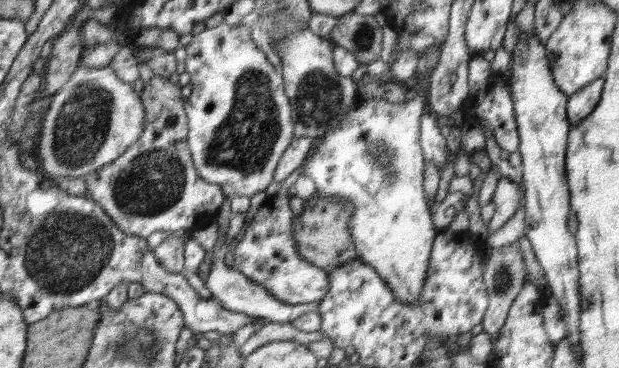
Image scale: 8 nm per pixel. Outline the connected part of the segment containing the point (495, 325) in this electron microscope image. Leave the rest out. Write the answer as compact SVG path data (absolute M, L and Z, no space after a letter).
M518 243L494 249L492 257L483 270L483 280L484 285L487 287L489 304L481 321L482 331L489 333L493 341L497 341L507 318L509 307L519 294L520 289L522 289L522 284L526 281L525 260Z

